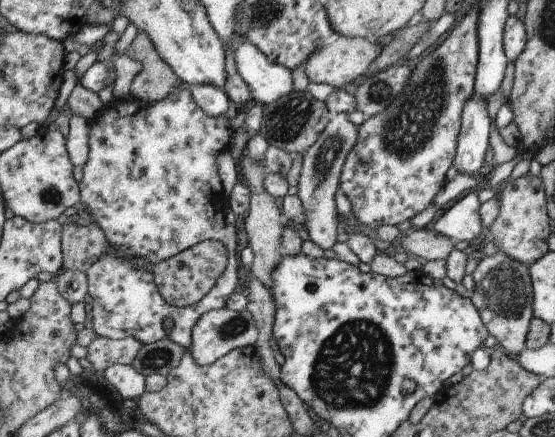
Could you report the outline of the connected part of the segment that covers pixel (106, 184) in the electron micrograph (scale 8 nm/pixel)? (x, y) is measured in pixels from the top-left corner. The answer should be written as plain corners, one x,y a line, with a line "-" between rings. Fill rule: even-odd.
181,80
167,97
153,102
134,98
130,93
123,101
113,98
110,105
103,104
101,110
97,110
89,120
88,154
78,182
79,200
75,207
85,206
85,210
89,210
89,220
101,227
107,242
107,254
103,252
98,256
85,272
87,294
92,300
92,328
96,336
111,340
131,337
142,345
167,339
186,350
196,320
206,312
225,309
227,298
236,288
239,262
237,264
235,259
238,257
235,255
235,222
225,224
224,205
227,196
219,183
216,164
217,157
229,149
233,131
227,113
207,116
197,108
191,98
191,87
-
208,240
221,242
228,252
227,264
218,275
215,286
189,306
175,308
167,304
157,292
153,274
147,270
147,266
153,266
-
129,256
135,256
135,260
145,260
145,266
133,268
127,260
-
166,319
172,322
167,333
163,327

